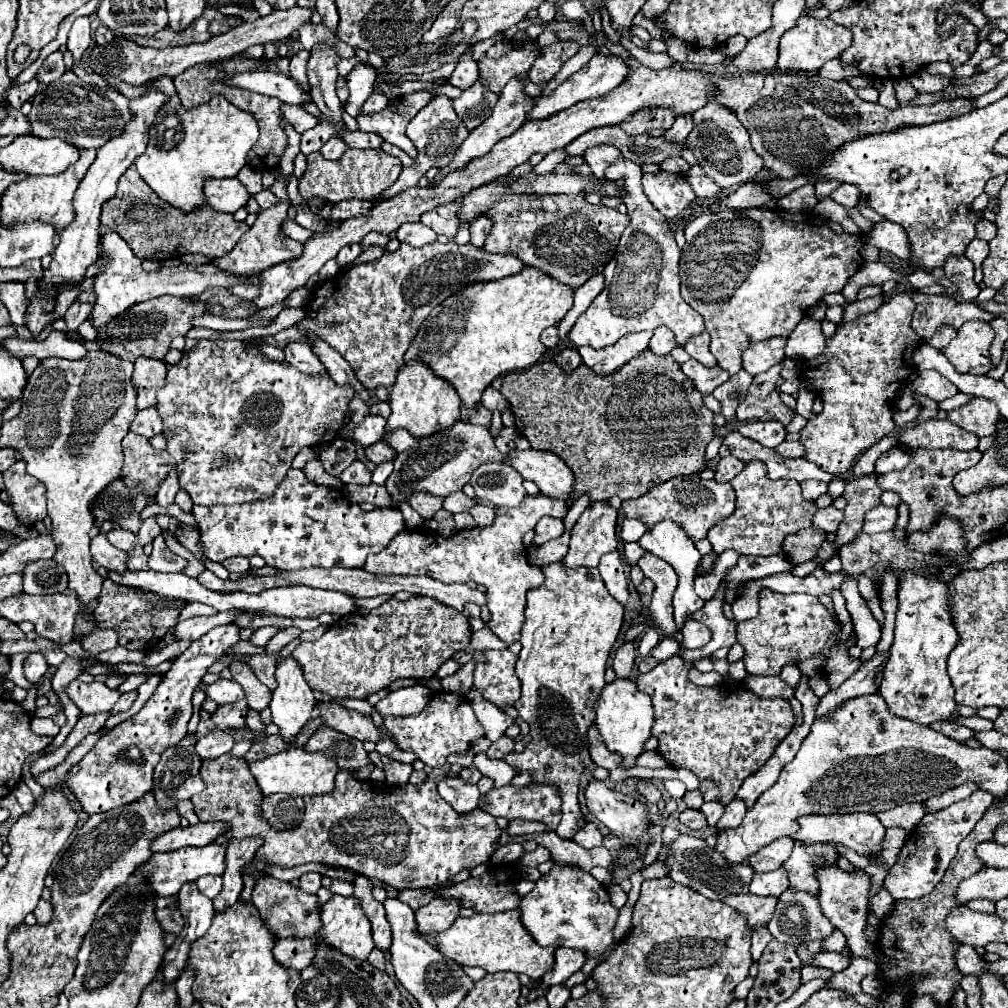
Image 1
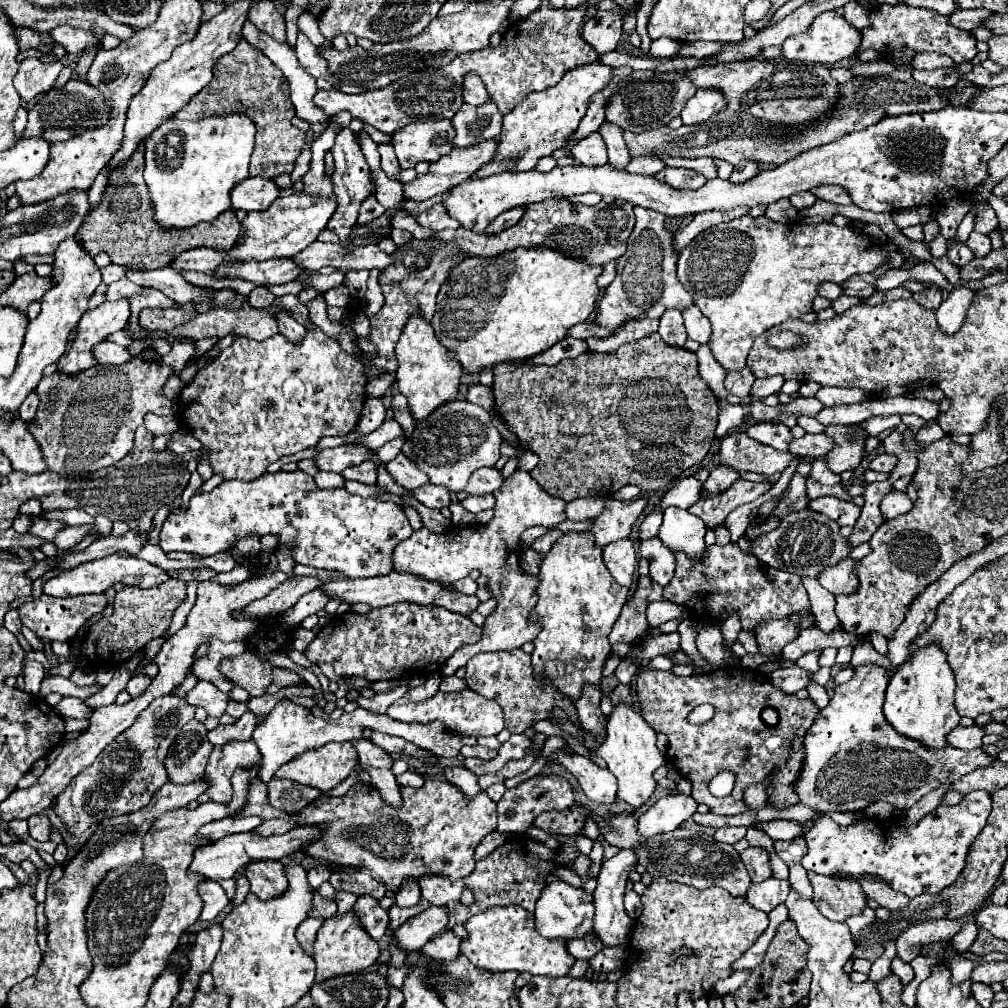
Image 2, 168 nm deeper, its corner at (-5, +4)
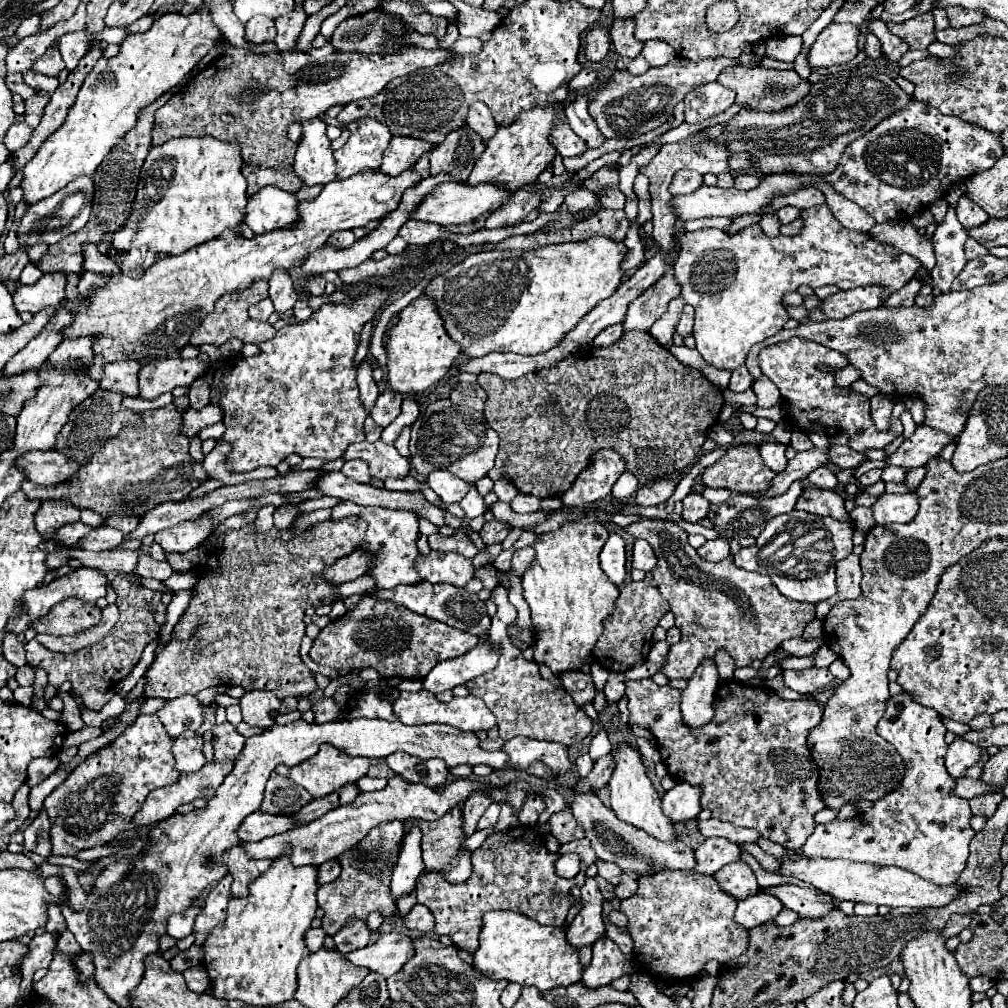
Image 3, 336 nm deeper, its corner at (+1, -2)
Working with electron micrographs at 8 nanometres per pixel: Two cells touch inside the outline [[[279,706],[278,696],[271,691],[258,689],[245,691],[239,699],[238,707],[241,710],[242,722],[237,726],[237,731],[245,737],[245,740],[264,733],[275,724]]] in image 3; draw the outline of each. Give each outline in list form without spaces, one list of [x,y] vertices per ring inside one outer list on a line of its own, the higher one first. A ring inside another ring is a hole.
[[[250,689],[245,691],[239,706],[242,714],[242,722],[253,726],[272,727],[275,724],[280,700],[271,691]]]
[[[241,722],[239,726],[237,726],[237,731],[243,735],[243,737],[245,737],[245,740],[250,739],[250,737],[259,735],[260,733],[264,733],[265,730],[269,730],[269,727],[248,725],[245,722]]]

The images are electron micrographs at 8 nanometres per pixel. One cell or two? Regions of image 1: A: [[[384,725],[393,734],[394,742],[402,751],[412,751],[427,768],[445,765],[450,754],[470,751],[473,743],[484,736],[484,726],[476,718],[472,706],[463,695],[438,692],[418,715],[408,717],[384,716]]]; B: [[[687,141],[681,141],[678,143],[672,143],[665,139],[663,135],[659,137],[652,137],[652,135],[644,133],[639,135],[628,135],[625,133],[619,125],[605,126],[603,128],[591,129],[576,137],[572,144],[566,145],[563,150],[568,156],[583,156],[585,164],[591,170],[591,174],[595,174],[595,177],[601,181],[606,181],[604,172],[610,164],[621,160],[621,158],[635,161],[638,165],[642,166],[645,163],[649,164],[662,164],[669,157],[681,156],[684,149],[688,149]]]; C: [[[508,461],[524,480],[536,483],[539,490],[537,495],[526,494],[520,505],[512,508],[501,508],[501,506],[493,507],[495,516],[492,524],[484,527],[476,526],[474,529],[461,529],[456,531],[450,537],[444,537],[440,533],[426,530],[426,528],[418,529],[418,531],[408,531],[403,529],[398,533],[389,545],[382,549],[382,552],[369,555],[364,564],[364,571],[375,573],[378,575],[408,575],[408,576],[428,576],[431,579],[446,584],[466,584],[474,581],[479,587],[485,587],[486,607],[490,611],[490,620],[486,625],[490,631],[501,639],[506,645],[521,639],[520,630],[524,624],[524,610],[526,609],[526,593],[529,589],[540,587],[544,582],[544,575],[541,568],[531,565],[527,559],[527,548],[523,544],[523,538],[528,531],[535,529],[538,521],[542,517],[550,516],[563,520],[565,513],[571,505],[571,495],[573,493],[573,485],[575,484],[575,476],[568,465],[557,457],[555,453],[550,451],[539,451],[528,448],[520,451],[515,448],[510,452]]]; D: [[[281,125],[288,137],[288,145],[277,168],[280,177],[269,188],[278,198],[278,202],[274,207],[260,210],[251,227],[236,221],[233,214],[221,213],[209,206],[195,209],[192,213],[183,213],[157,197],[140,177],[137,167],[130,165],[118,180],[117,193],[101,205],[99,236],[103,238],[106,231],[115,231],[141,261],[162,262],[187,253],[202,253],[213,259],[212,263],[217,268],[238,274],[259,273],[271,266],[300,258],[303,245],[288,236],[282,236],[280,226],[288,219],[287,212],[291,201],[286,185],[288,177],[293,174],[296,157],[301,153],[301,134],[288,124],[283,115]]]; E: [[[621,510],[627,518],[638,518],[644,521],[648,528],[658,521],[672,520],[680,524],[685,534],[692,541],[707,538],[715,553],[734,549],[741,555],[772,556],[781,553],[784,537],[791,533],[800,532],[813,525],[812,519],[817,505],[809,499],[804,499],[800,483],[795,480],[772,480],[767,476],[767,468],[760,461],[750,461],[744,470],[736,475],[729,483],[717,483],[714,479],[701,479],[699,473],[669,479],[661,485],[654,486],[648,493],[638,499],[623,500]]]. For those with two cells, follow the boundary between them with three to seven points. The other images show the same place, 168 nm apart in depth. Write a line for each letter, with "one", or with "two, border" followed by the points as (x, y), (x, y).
A: one
B: two, border (583, 155), (590, 146), (604, 143), (614, 146), (623, 157)
C: two, border (541, 491), (553, 499), (561, 499), (568, 506)
D: two, border (249, 227), (227, 253), (213, 259)
E: two, border (729, 482), (736, 496), (734, 510), (718, 522), (707, 533), (707, 537)

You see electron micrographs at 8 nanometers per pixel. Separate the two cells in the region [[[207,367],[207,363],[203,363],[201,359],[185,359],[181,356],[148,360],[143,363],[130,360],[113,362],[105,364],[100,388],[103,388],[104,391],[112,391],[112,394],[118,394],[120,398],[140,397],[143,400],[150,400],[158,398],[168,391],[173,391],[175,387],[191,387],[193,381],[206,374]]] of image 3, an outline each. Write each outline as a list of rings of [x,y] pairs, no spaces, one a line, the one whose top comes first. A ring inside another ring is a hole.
[[[181,356],[143,361],[138,374],[138,397],[150,400],[173,391],[175,387],[191,387],[193,381],[206,374],[207,367],[207,363],[201,359],[185,359]]]
[[[126,360],[105,364],[100,388],[112,391],[120,398],[136,398],[140,395],[139,371],[142,363]]]

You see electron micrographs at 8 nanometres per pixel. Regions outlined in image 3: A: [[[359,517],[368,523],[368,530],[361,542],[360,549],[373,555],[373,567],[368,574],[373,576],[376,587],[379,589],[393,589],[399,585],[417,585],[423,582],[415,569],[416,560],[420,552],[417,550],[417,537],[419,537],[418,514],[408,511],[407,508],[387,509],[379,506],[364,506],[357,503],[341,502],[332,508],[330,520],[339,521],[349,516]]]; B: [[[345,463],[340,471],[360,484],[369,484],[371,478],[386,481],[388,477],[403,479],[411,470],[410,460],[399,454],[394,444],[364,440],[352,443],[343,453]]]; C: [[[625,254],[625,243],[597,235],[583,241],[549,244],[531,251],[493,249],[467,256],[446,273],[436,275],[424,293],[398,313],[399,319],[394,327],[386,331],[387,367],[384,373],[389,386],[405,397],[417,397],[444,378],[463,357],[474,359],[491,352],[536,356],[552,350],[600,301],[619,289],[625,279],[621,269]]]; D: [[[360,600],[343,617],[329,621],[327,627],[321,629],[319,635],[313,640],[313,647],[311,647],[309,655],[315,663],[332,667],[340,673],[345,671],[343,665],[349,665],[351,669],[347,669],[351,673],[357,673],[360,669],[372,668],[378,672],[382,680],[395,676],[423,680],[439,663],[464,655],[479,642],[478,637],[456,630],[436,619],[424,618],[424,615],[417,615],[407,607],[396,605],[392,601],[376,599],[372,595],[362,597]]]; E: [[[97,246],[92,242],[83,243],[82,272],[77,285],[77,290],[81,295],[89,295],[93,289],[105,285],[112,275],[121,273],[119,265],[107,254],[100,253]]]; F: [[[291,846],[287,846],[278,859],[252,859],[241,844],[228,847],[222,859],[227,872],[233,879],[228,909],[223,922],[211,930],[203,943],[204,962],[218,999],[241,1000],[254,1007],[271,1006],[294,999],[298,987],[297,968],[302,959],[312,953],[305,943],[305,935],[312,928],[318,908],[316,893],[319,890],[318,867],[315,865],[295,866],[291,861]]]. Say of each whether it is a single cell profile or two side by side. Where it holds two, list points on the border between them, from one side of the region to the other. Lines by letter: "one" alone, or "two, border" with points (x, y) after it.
A: one
B: two, border (345, 462), (356, 458), (362, 459), (367, 463), (371, 477)
C: two, border (424, 292), (436, 304), (436, 309), (442, 318), (444, 329), (460, 346), (463, 356)
D: one
E: two, border (82, 270), (92, 270), (103, 274), (107, 278)
F: two, border (272, 860), (267, 868), (247, 886), (246, 895), (232, 896)

